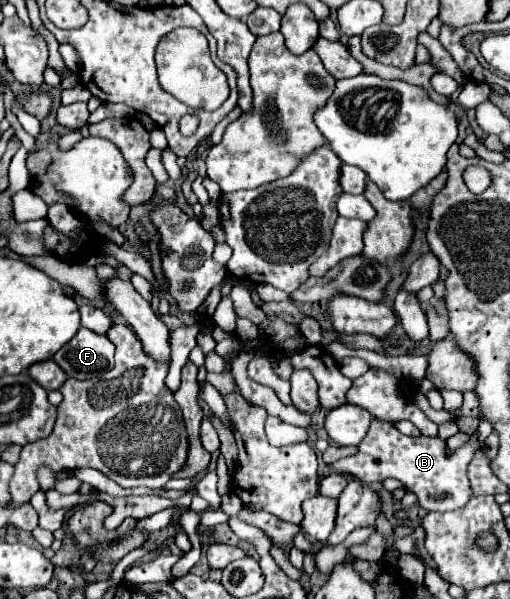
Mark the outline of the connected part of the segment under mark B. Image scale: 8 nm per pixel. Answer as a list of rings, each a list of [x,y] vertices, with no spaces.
[[[371,421],[371,429],[363,439],[359,451],[353,457],[335,461],[331,467],[337,473],[353,475],[363,483],[377,483],[387,477],[399,479],[409,491],[419,497],[419,505],[425,511],[455,511],[467,505],[471,487],[467,479],[467,463],[473,457],[473,451],[483,445],[487,435],[493,431],[493,423],[481,423],[479,431],[453,455],[447,455],[445,441],[439,437],[407,437],[401,435],[395,425],[383,425],[381,421]]]

